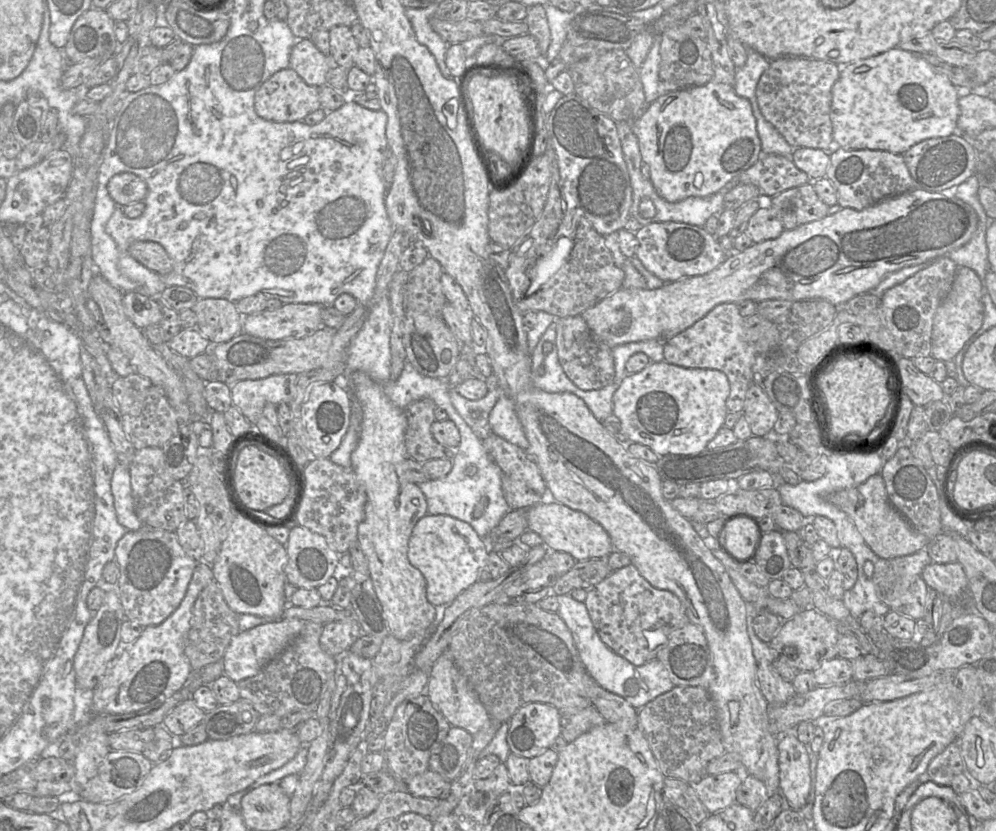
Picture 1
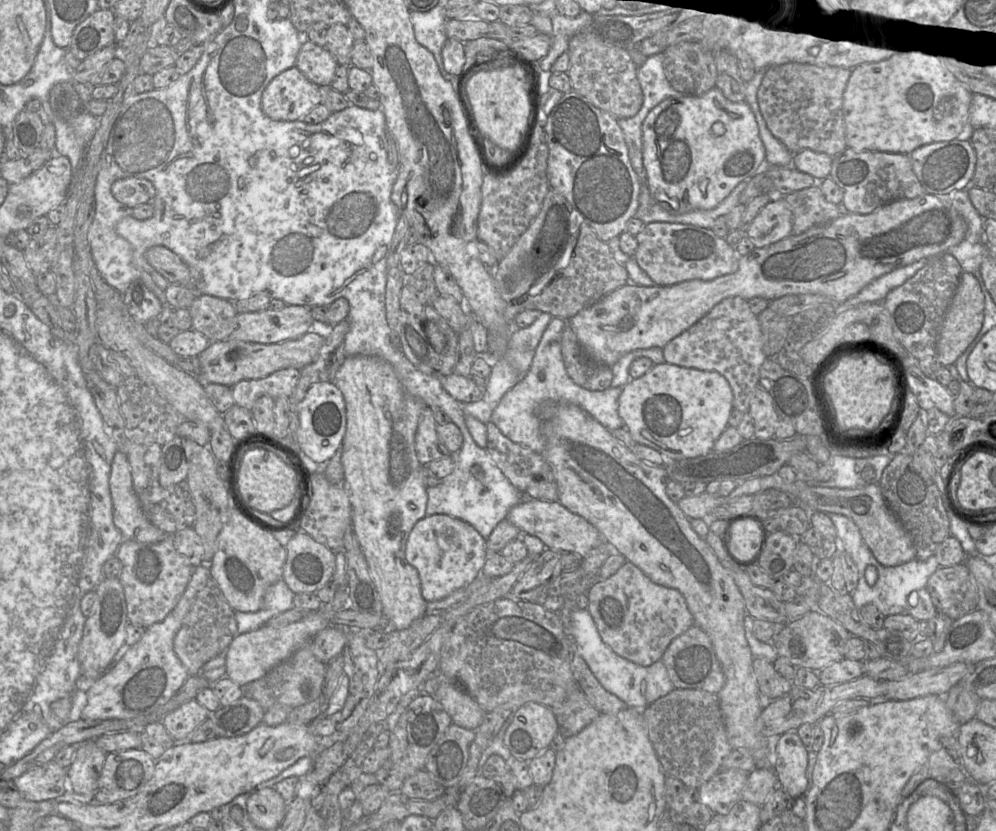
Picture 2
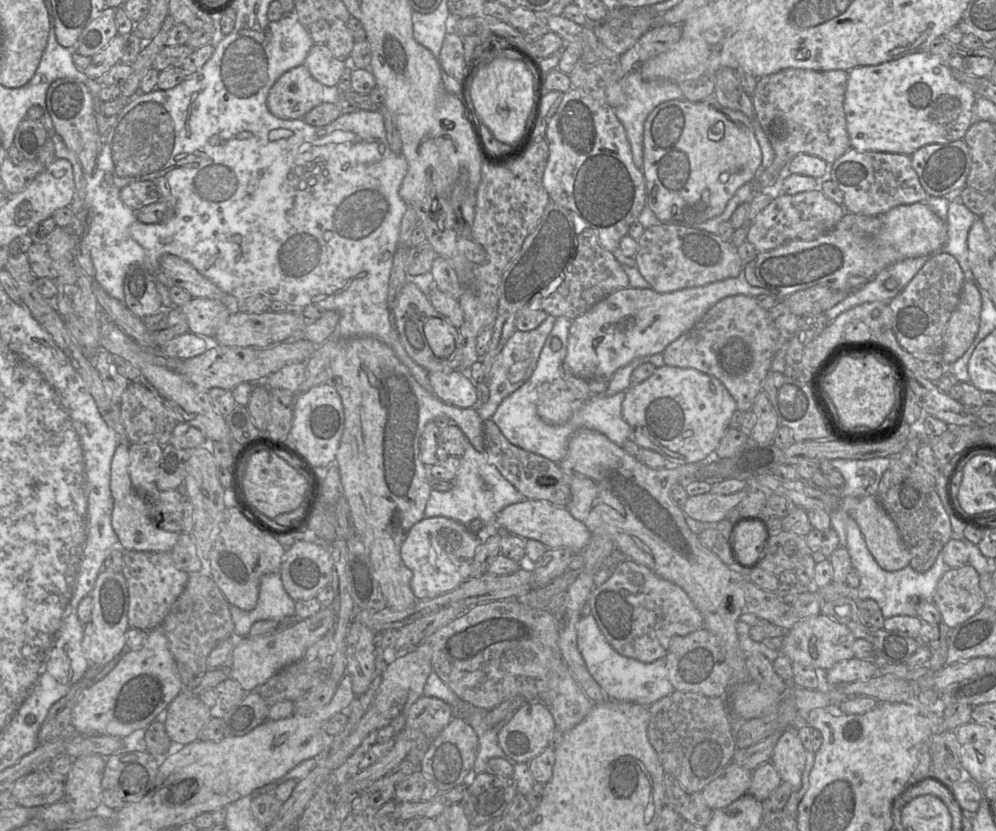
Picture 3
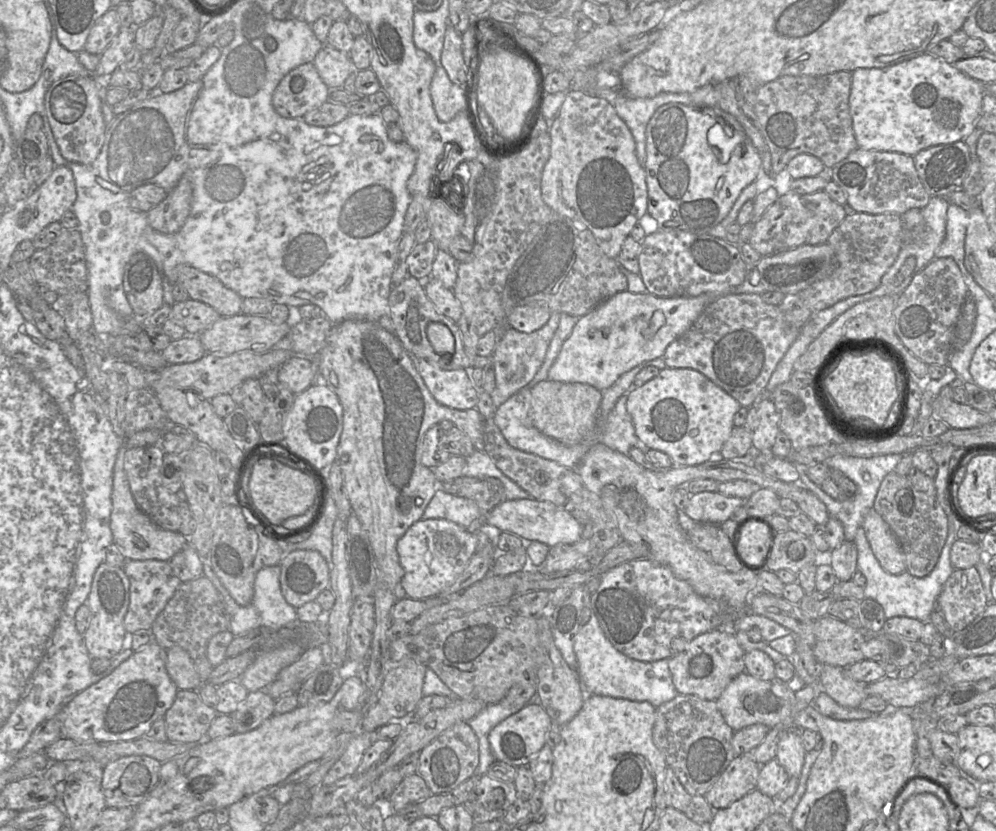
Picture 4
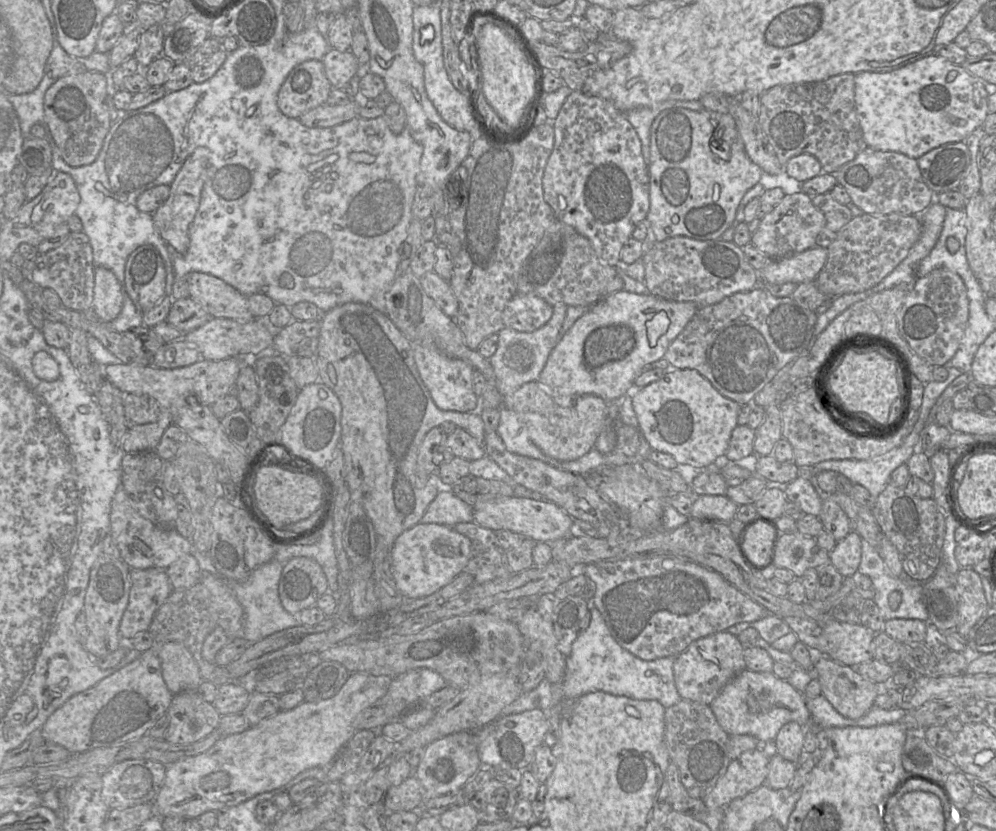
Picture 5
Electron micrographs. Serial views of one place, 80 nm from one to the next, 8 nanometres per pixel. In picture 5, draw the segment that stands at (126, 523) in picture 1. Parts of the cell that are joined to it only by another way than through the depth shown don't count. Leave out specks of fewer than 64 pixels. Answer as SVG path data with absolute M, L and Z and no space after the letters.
M121 485L112 500L110 533L120 551L120 558L130 569L167 569L181 557L193 554L194 550L191 540L176 530L161 529L142 517Z

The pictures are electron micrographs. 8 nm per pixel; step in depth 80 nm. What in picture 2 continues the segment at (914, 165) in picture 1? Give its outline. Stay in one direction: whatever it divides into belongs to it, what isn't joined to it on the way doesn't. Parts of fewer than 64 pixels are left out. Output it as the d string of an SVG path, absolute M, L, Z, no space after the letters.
M954 139L934 142L916 148L909 154L913 171L926 193L946 195L967 189L971 184L976 165L976 153L967 140Z

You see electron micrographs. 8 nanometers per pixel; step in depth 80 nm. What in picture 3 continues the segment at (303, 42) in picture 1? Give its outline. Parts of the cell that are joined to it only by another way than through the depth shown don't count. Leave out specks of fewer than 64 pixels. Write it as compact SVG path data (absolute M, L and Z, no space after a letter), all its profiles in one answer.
M313 44L303 65L312 77L327 88L335 88L348 60L336 58L326 44Z

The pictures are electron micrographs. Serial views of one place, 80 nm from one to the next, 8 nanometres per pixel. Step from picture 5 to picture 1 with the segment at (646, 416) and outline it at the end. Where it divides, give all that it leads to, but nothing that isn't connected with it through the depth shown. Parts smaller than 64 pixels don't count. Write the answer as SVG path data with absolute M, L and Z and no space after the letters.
M650 362L643 370L627 374L613 395L613 415L616 416L628 442L648 446L659 456L667 454L698 454L724 426L728 414L726 401L730 394L728 377L720 370L684 368L668 362Z

